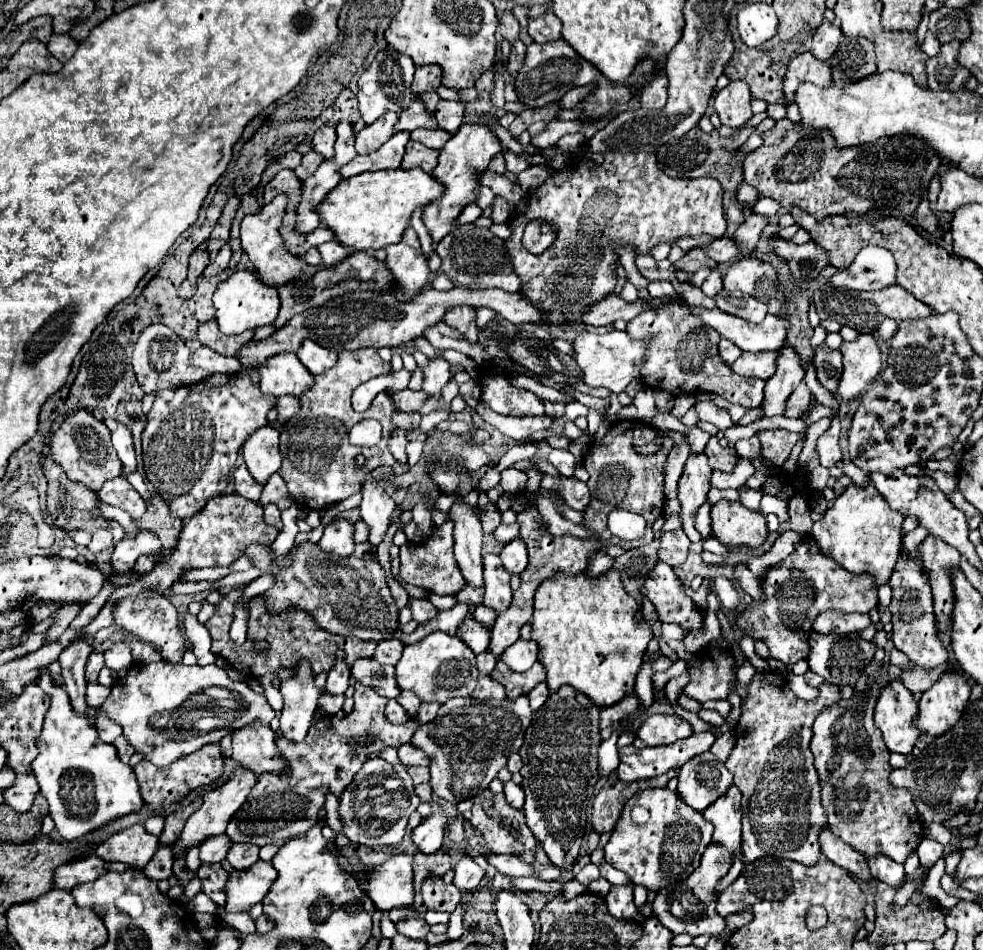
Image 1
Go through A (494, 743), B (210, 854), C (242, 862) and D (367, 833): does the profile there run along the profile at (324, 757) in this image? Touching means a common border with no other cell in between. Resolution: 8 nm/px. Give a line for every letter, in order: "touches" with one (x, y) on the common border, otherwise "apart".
A: touches (413, 733)
B: touches (229, 838)
C: touches (246, 843)
D: touches (352, 778)

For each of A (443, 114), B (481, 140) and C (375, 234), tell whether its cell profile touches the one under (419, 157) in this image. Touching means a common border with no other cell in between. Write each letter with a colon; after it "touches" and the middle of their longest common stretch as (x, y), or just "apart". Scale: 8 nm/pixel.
A: apart
B: touches (436, 162)
C: touches (416, 167)

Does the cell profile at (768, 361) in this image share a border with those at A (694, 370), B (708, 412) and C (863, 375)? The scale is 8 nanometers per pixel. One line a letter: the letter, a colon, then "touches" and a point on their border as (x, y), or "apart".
A: touches (745, 376)
B: apart
C: apart

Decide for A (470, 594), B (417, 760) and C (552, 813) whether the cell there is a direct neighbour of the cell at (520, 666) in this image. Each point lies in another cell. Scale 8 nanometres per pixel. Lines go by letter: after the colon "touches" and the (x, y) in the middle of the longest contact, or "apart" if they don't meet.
A: apart
B: apart
C: apart

